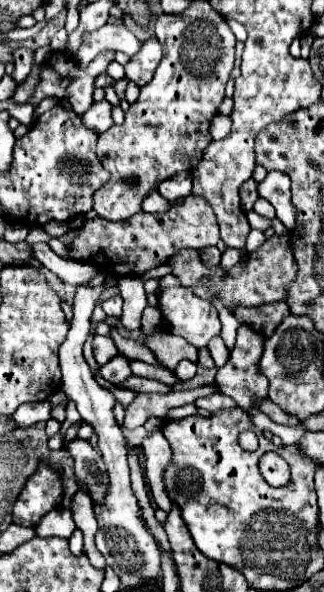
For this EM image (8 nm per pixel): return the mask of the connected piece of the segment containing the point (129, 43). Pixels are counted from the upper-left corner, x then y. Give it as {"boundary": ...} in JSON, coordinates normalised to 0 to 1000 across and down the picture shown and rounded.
{"boundary":[[[321,41],[296,54],[259,61],[259,71],[235,88],[235,105],[265,115],[290,101],[290,95],[309,91],[315,84],[352,84],[352,88],[383,88],[395,95],[414,95],[432,81],[438,71],[389,44]]]}

